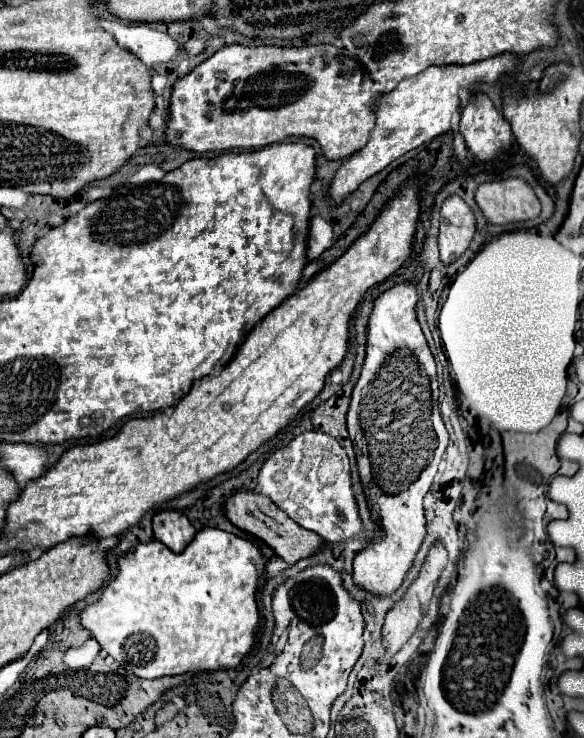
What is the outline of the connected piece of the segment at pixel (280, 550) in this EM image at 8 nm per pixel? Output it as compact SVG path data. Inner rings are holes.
M238 490L234 492L226 504L224 504L224 514L226 518L240 530L260 538L262 542L266 542L278 556L282 556L288 564L296 564L300 558L308 558L312 556L314 552L318 552L322 548L322 538L316 536L314 532L308 532L306 528L300 528L294 520L290 518L282 518L282 520L276 520L276 518L270 518L266 516L260 508L258 508L258 502L256 502L256 494L252 496L248 490Z

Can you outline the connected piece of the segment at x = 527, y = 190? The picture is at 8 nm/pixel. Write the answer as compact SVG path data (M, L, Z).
M522 178L484 182L476 190L476 202L492 224L532 220L540 214L540 200Z

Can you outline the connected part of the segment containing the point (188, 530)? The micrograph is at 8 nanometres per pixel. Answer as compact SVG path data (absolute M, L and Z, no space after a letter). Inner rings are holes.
M160 510L152 518L154 538L166 544L172 552L180 552L192 542L196 530L180 510Z

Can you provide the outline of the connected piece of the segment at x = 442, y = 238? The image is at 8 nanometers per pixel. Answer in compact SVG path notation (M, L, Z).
M456 194L448 196L440 208L440 232L438 232L438 246L440 246L440 260L444 264L452 264L460 258L472 236L476 232L476 220L470 206Z

